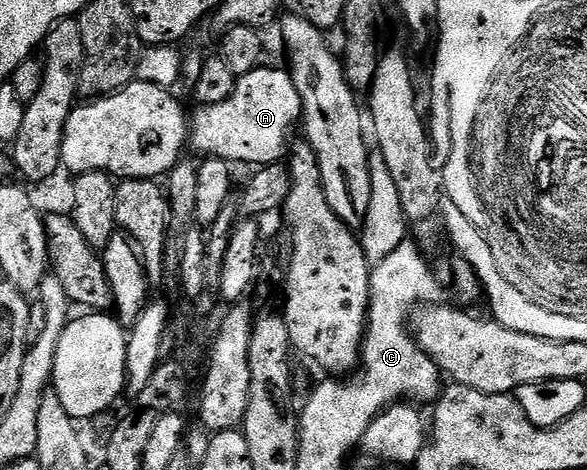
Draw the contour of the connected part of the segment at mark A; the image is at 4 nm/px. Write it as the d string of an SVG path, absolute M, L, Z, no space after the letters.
M269 65L257 67L247 75L239 75L238 84L234 86L234 92L227 99L199 106L199 111L191 117L190 123L186 120L185 109L170 94L165 87L135 81L113 95L103 95L93 101L86 101L86 104L83 102L75 106L64 129L61 166L65 170L67 167L74 177L89 171L105 171L107 175L122 181L157 180L170 172L178 164L178 160L183 158L185 151L182 150L186 147L186 138L189 135L196 150L207 151L205 154L215 159L225 159L234 165L277 163L287 154L288 144L291 142L290 130L296 125L299 126L302 117L300 93L296 91L289 70L282 68L281 71L280 68Z

